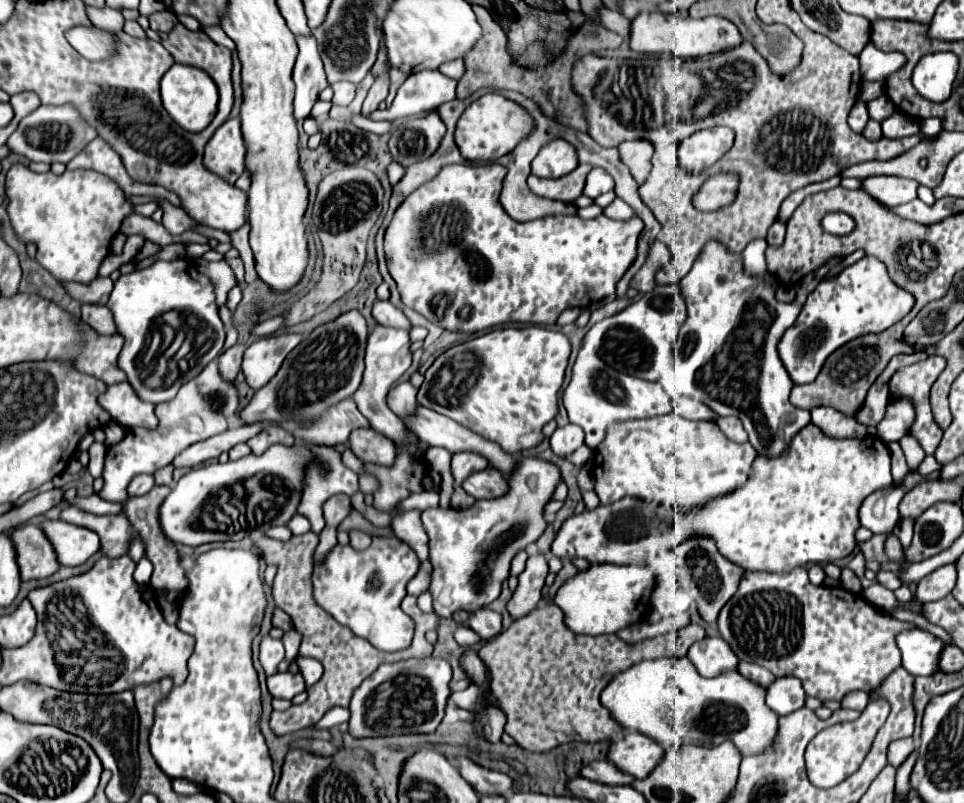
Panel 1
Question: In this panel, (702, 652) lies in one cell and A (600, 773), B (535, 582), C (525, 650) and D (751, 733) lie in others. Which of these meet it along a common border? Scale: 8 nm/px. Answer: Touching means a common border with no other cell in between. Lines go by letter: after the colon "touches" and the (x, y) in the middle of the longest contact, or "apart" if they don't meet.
A: apart
B: apart
C: touches (692, 644)
D: touches (711, 676)

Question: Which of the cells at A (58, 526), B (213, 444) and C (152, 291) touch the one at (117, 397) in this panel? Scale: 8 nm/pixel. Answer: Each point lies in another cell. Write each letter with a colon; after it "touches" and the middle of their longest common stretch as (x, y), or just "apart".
A: apart
B: apart
C: touches (136, 394)

